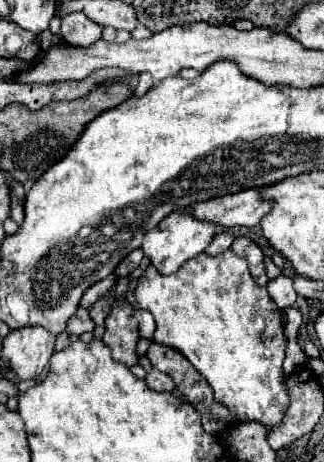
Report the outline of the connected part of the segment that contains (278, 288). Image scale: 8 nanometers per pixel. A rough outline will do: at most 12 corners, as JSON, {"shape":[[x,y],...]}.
{"shape":[[292,277],[270,281],[268,293],[280,309],[292,307],[298,293]]}

